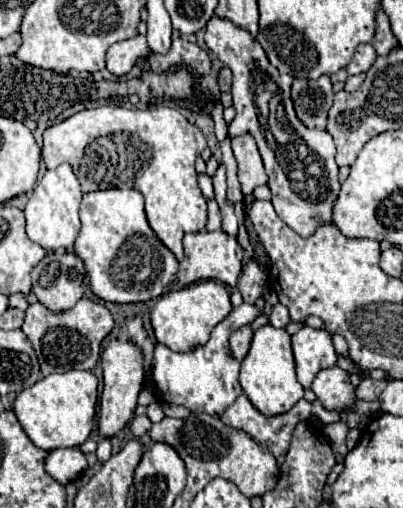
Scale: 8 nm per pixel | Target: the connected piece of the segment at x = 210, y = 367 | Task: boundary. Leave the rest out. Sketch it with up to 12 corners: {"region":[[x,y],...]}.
{"region":[[243,302],[187,354],[157,344],[159,400],[221,414],[243,390],[229,336],[261,310]]}

